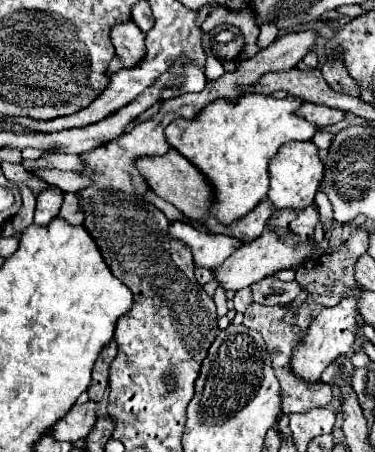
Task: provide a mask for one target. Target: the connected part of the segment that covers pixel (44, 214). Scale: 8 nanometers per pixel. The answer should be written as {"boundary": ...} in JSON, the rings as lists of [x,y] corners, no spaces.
{"boundary":[[[47,185],[47,189],[43,189],[39,195],[37,195],[37,211],[35,211],[35,223],[37,225],[47,225],[57,213],[59,213],[59,207],[63,203],[63,191],[55,185]]]}

